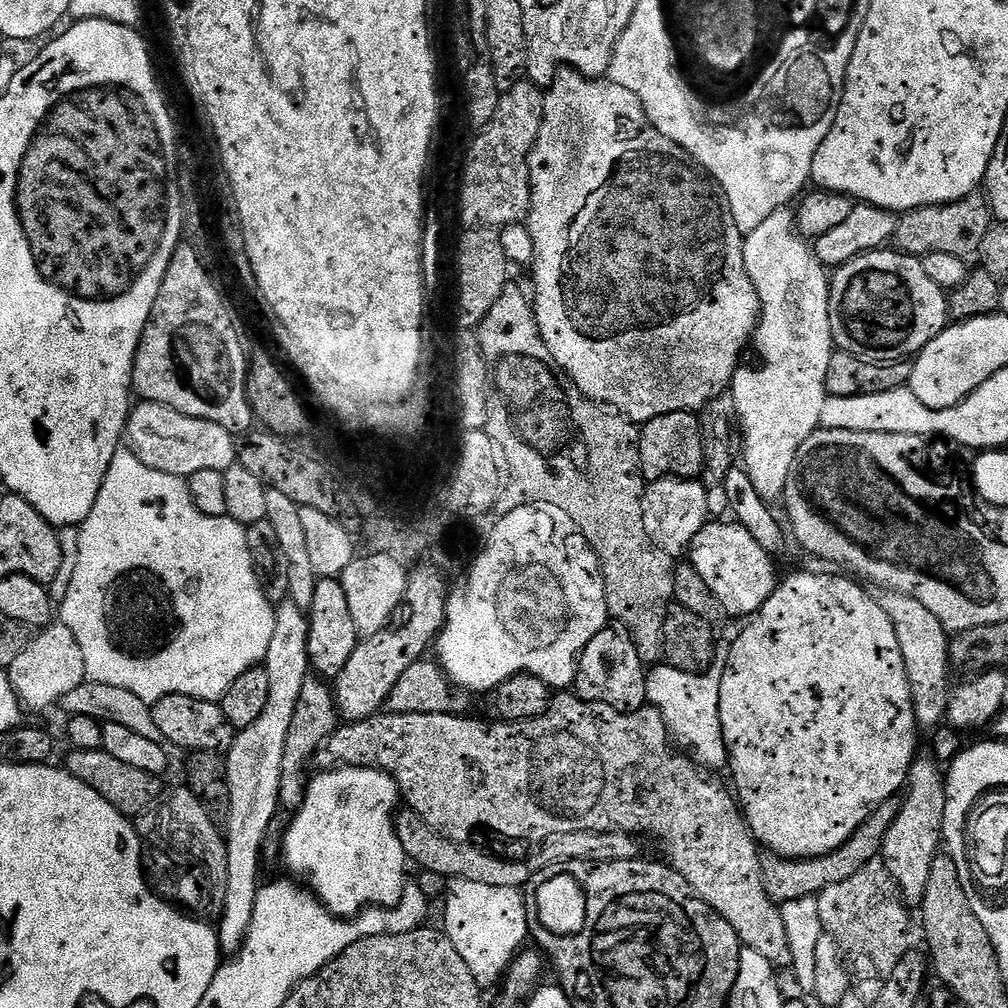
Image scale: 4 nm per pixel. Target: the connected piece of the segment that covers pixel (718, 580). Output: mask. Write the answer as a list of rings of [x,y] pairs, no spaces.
[[[709,522],[705,524],[702,531],[694,538],[690,549],[692,568],[698,570],[698,575],[705,580],[706,586],[710,586],[714,598],[718,598],[718,602],[722,602],[722,606],[732,618],[735,616],[744,616],[743,618],[755,616],[761,606],[770,598],[770,594],[774,594],[778,575],[776,576],[776,568],[772,565],[772,560],[773,557],[770,553],[762,550],[762,546],[758,546],[758,542],[754,542],[754,534],[750,534],[750,530],[746,530],[741,524],[735,522],[729,522],[729,524]]]

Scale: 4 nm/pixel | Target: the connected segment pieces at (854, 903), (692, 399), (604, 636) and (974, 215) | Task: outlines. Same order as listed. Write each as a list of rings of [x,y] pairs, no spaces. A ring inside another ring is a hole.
[[[883,859],[871,860],[858,874],[846,878],[846,882],[838,882],[830,886],[816,897],[818,902],[818,916],[822,918],[825,933],[834,938],[846,953],[846,963],[850,969],[853,981],[864,984],[876,984],[887,980],[888,973],[893,972],[898,961],[908,953],[908,912],[909,905],[904,903],[904,896],[900,893],[898,882],[886,870]]]
[[[565,67],[557,72],[554,82],[547,85],[544,92],[544,121],[538,130],[538,138],[534,142],[532,153],[528,155],[528,181],[532,187],[532,207],[527,209],[526,225],[534,242],[534,261],[530,265],[530,272],[532,272],[532,284],[536,287],[534,311],[538,322],[538,330],[542,334],[542,342],[546,342],[546,350],[550,350],[554,362],[558,362],[560,369],[572,379],[574,386],[578,386],[580,393],[586,398],[595,400],[597,404],[605,405],[611,411],[628,417],[637,426],[643,426],[649,420],[658,418],[662,414],[674,414],[675,412],[699,413],[701,410],[707,409],[713,400],[723,397],[729,391],[732,375],[741,367],[740,355],[743,354],[744,347],[747,344],[749,347],[756,326],[760,323],[760,299],[754,290],[754,282],[750,282],[750,274],[746,274],[744,236],[734,222],[734,214],[730,210],[728,200],[724,197],[723,188],[695,160],[690,158],[690,154],[686,154],[686,150],[682,150],[682,146],[670,142],[670,138],[666,138],[666,134],[658,134],[656,127],[648,121],[648,115],[644,113],[642,102],[638,102],[638,98],[634,98],[634,94],[630,94],[630,90],[626,90],[626,86],[618,86],[610,78],[584,76],[574,68]]]
[[[609,626],[594,634],[576,665],[574,692],[582,700],[605,704],[619,712],[636,712],[645,707],[646,666],[638,658],[638,650],[624,628]]]
[[[973,194],[952,204],[935,204],[903,213],[896,221],[896,232],[892,236],[891,243],[895,251],[902,252],[906,256],[923,258],[941,252],[972,258],[979,253],[982,238],[986,238],[993,223],[994,217],[991,208],[988,207],[987,195]]]

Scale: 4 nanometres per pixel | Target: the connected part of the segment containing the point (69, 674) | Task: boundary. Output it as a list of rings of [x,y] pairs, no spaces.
[[[56,622],[33,635],[29,645],[7,668],[8,677],[14,686],[16,696],[25,709],[40,712],[51,704],[59,705],[80,684],[85,683],[82,650],[74,634],[62,623]]]

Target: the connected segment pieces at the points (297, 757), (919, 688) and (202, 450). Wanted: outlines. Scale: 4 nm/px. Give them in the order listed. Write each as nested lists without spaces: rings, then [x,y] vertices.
[[[309,678],[302,686],[302,698],[298,702],[298,710],[294,714],[294,722],[290,726],[290,734],[286,740],[286,754],[282,756],[282,782],[280,783],[280,808],[288,811],[288,814],[294,814],[304,805],[304,793],[310,783],[308,772],[308,763],[312,760],[312,755],[319,753],[327,744],[328,739],[336,732],[342,717],[336,706],[336,693],[331,687],[328,688],[323,679]]]
[[[880,590],[875,593],[875,598],[878,606],[886,610],[886,618],[890,618],[894,634],[898,634],[898,646],[902,650],[902,662],[906,666],[906,678],[910,682],[916,723],[921,729],[939,729],[948,714],[950,634],[942,626],[942,622],[938,622],[938,618],[934,618],[934,614],[930,614],[930,610],[926,610],[926,606],[922,606],[922,602],[918,602],[913,596]]]
[[[140,402],[129,411],[126,429],[126,444],[150,470],[158,470],[162,474],[190,477],[198,474],[198,470],[218,470],[224,472],[238,460],[238,444],[233,433],[227,432],[214,422],[206,422],[202,418],[190,418],[178,414],[178,410],[170,410],[170,406]]]

